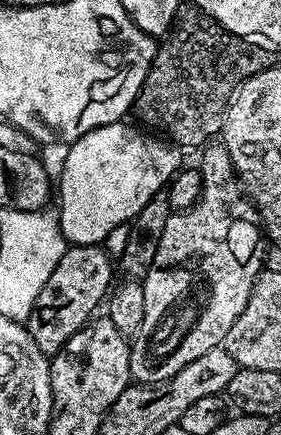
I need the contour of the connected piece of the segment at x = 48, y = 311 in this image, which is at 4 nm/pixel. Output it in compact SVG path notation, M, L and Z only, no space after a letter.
M70 245L66 249L59 264L55 264L55 272L51 272L47 284L43 284L43 292L39 292L27 323L30 336L46 356L61 351L67 340L71 340L75 332L83 329L98 313L97 305L106 301L114 285L113 270L115 274L114 259L105 251L104 245Z

